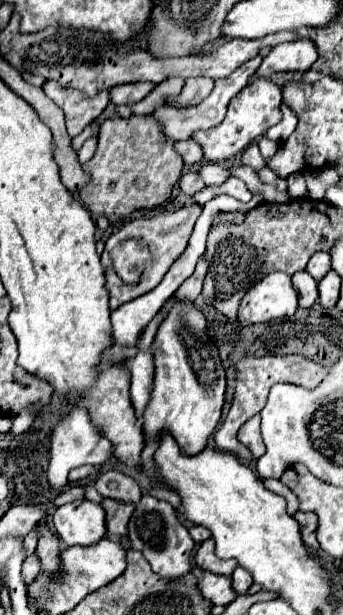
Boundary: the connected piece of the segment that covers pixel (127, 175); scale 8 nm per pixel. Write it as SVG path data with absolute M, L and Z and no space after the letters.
M131 116L131 118L113 118L113 120L107 120L101 126L97 152L95 152L95 156L83 168L93 176L91 184L87 184L79 192L81 194L81 202L85 204L85 208L91 214L95 214L95 216L105 214L105 216L127 218L135 210L153 208L153 206L159 206L159 204L169 200L171 190L173 190L175 182L181 176L183 160L181 160L179 154L175 154L173 142L163 136L163 132L159 130L157 122L151 116Z

